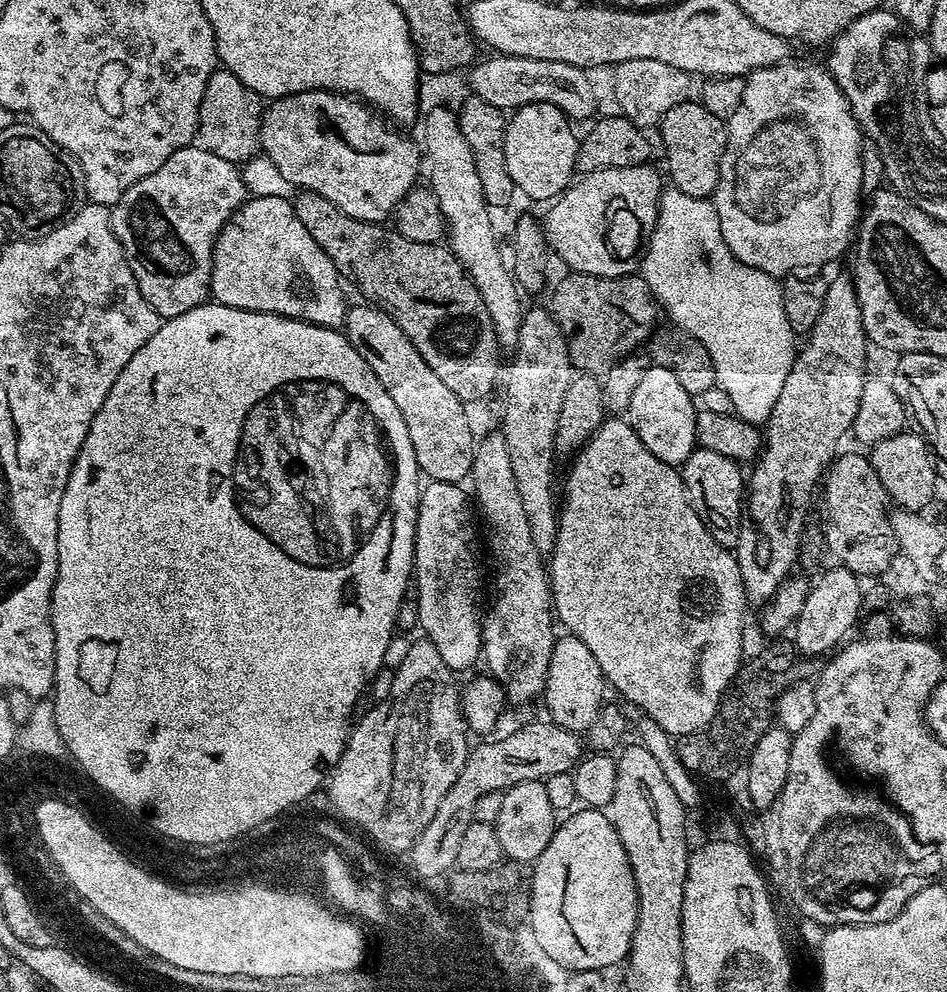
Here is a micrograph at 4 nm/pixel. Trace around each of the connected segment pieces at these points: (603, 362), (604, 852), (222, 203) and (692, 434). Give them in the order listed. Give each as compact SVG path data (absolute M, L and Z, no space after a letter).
M564 275L568 276L562 277L552 292L550 311L564 335L573 369L584 374L608 372L619 360L633 355L647 336L653 335L654 329L646 322L634 320L624 308L592 292L592 282L598 282L598 276Z
M581 807L579 811L573 811L569 820L559 821L554 838L550 838L550 846L546 846L534 861L533 872L530 872L532 897L527 923L532 925L532 932L554 962L570 971L600 972L614 967L619 960L620 963L627 961L638 918L638 894L622 838L618 838L618 830L611 819L595 808Z
M189 146L170 154L154 174L146 174L118 203L111 205L112 229L126 254L126 262L142 290L142 298L162 318L184 314L209 299L212 287L212 247L222 226L237 212L250 193L240 177L240 168L233 161L218 158L199 146Z
M645 367L642 382L634 389L634 398L630 398L626 419L632 425L634 434L642 438L642 446L654 454L662 462L679 466L690 458L696 443L696 414L698 408L694 397L682 385L678 378L674 378L671 367L652 368Z

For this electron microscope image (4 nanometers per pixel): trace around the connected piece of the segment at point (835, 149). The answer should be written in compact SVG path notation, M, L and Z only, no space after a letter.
M785 62L769 68L759 68L748 73L744 80L742 102L738 110L726 122L728 141L720 159L720 177L710 197L716 207L718 222L722 230L722 238L726 238L726 246L734 254L738 262L751 268L762 270L766 274L780 278L797 270L808 270L811 264L824 264L827 260L836 260L844 251L849 251L858 217L862 212L862 129L844 97L844 91L837 86L836 80L825 67L816 64L792 64Z

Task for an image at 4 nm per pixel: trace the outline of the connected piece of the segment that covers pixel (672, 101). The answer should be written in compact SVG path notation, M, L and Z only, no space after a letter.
M634 58L615 65L612 76L612 92L616 95L619 111L630 122L645 130L652 130L659 125L662 117L673 106L678 106L689 99L689 73L678 70L676 66L666 62L654 62L654 58Z

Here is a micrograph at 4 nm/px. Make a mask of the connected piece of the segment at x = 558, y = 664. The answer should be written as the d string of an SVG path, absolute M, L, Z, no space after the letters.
M561 635L550 654L550 666L546 670L542 693L542 701L548 707L547 719L571 732L587 733L590 722L594 722L594 714L598 714L598 710L606 703L604 688L606 681L594 654L582 646L577 636Z

